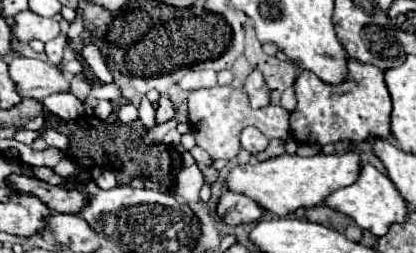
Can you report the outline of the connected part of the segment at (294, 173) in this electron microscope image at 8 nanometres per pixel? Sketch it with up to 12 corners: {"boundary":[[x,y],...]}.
{"boundary":[[359,152],[283,154],[225,180],[277,216],[357,182]]}

